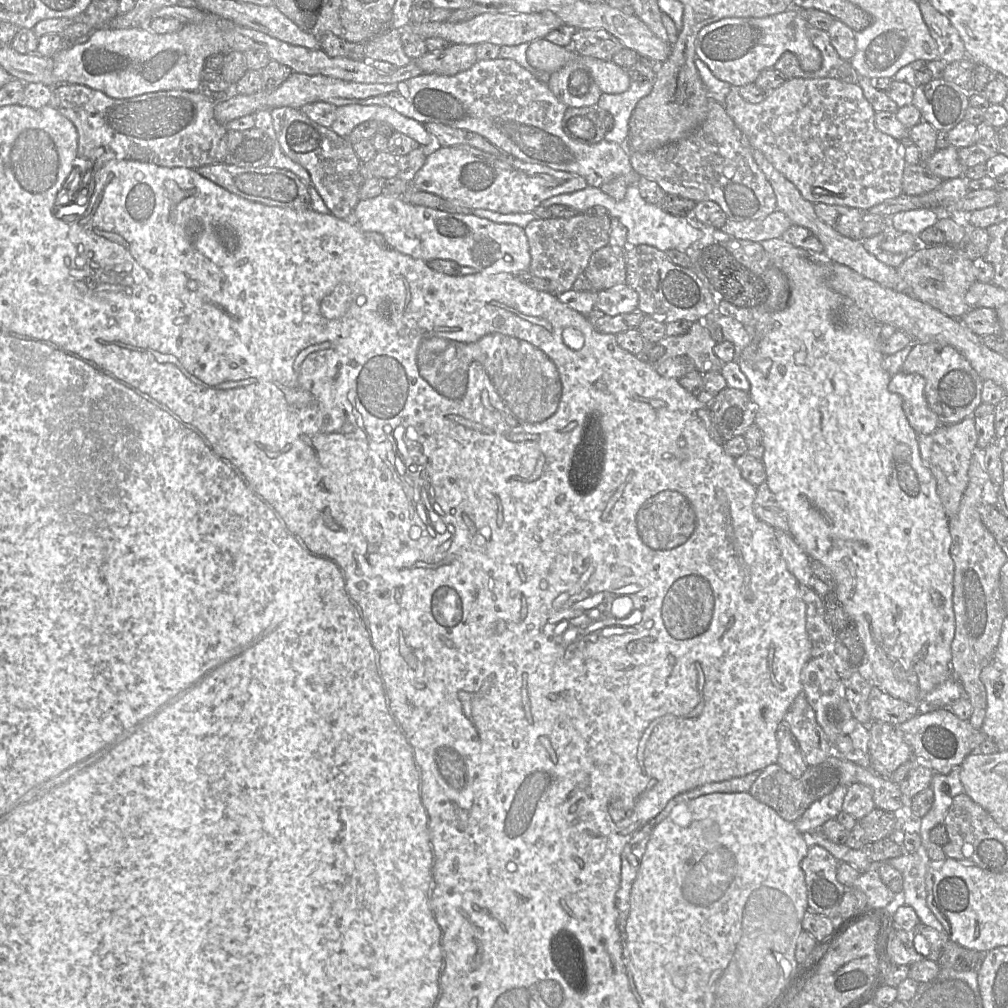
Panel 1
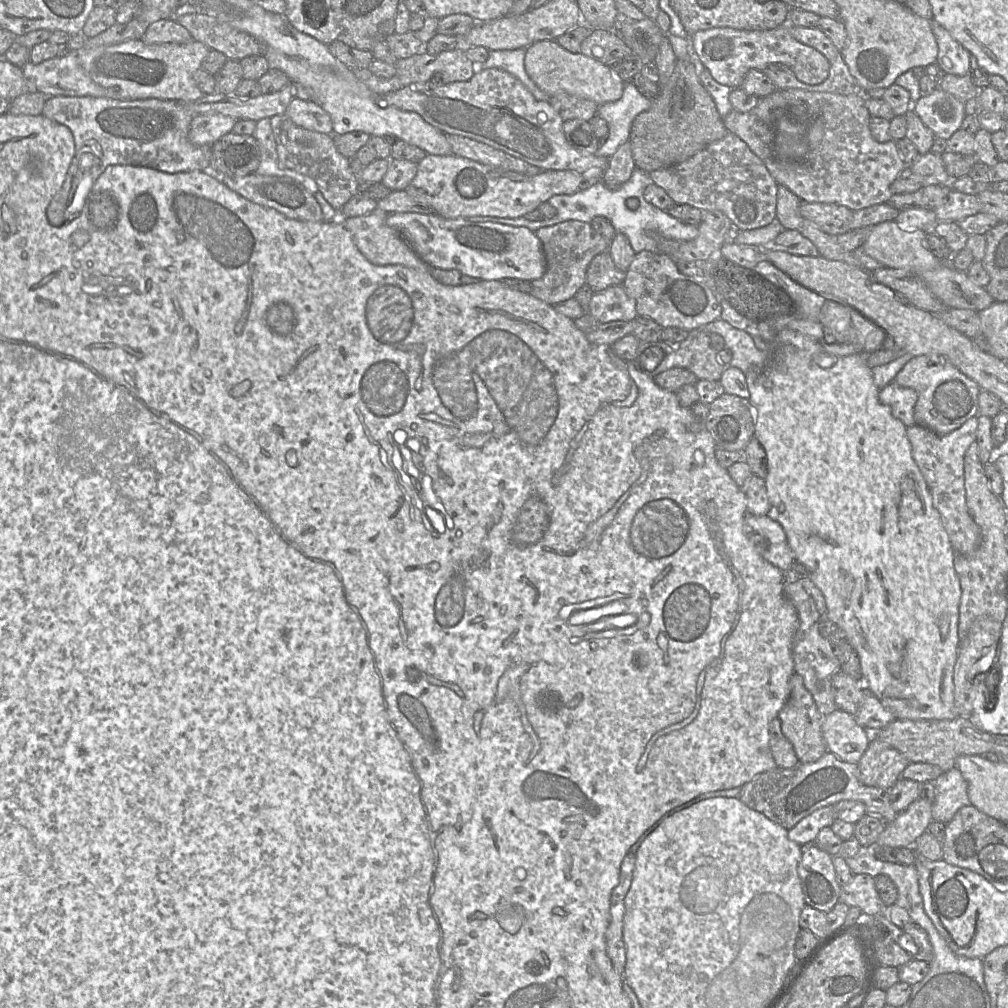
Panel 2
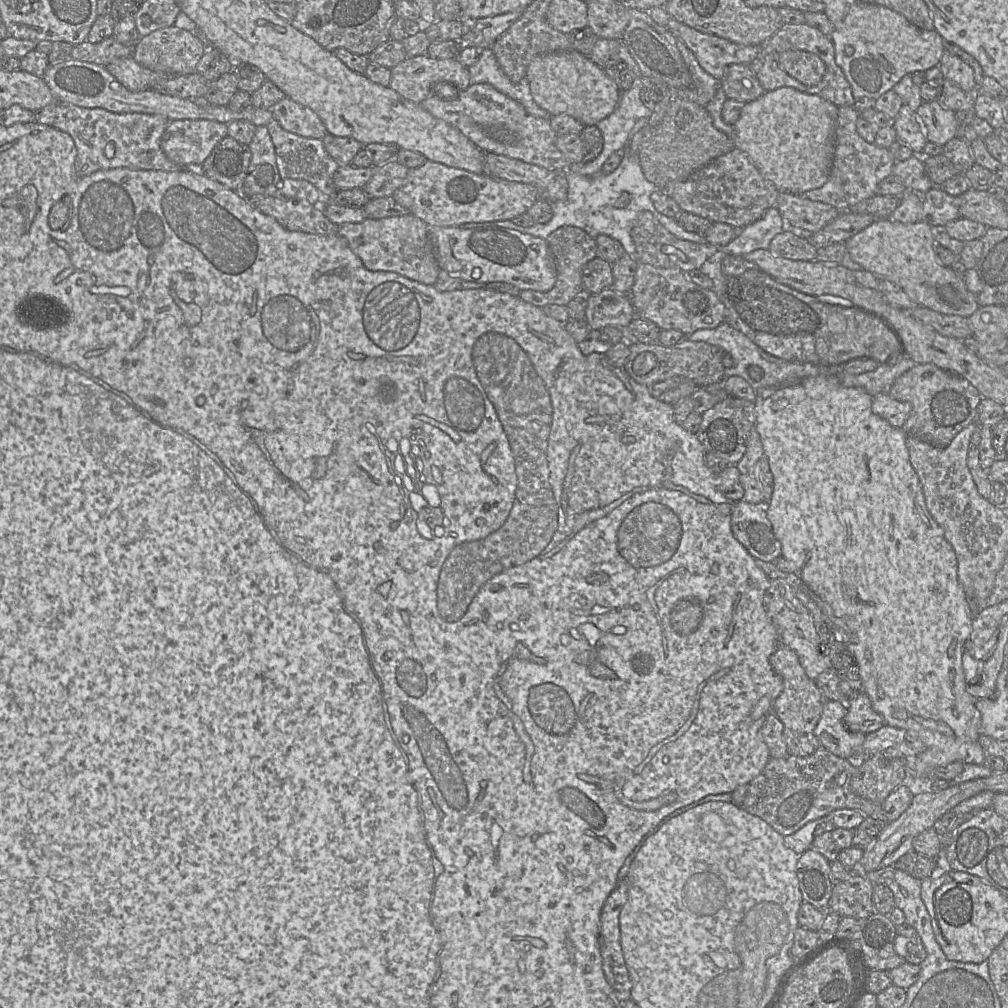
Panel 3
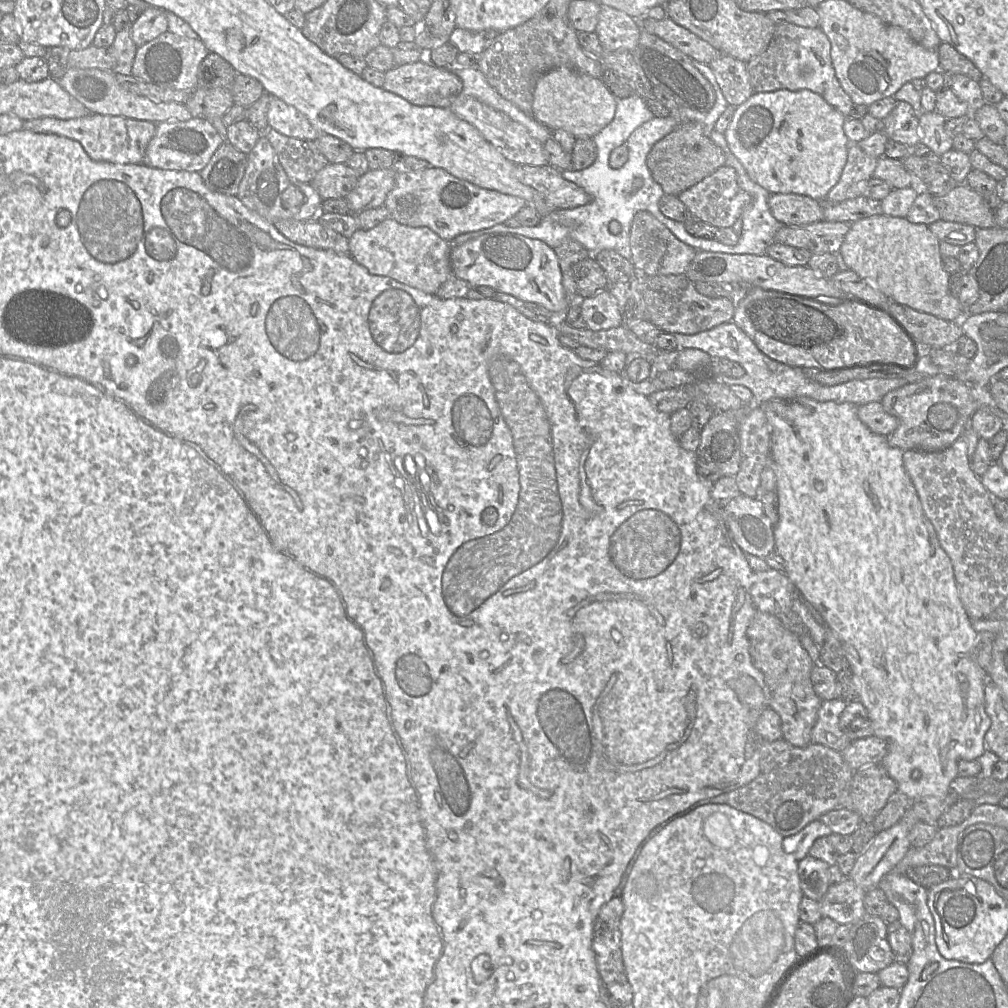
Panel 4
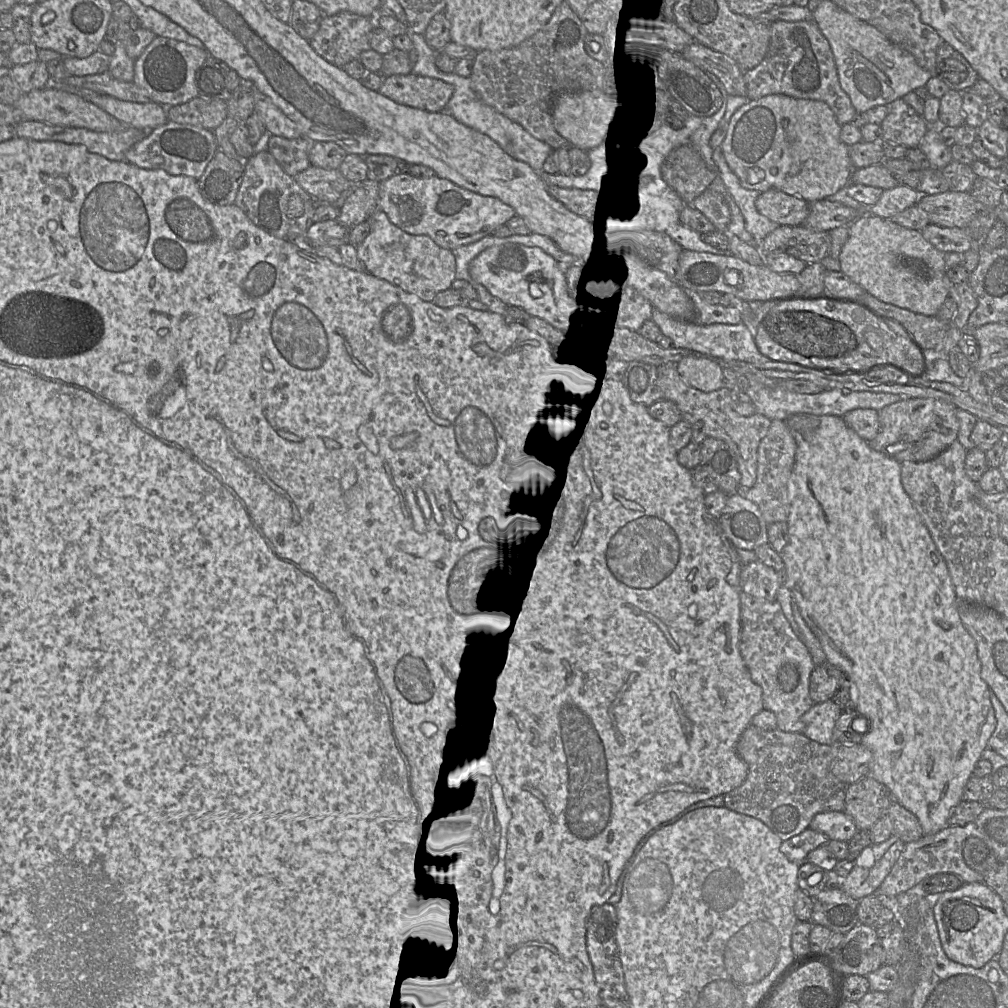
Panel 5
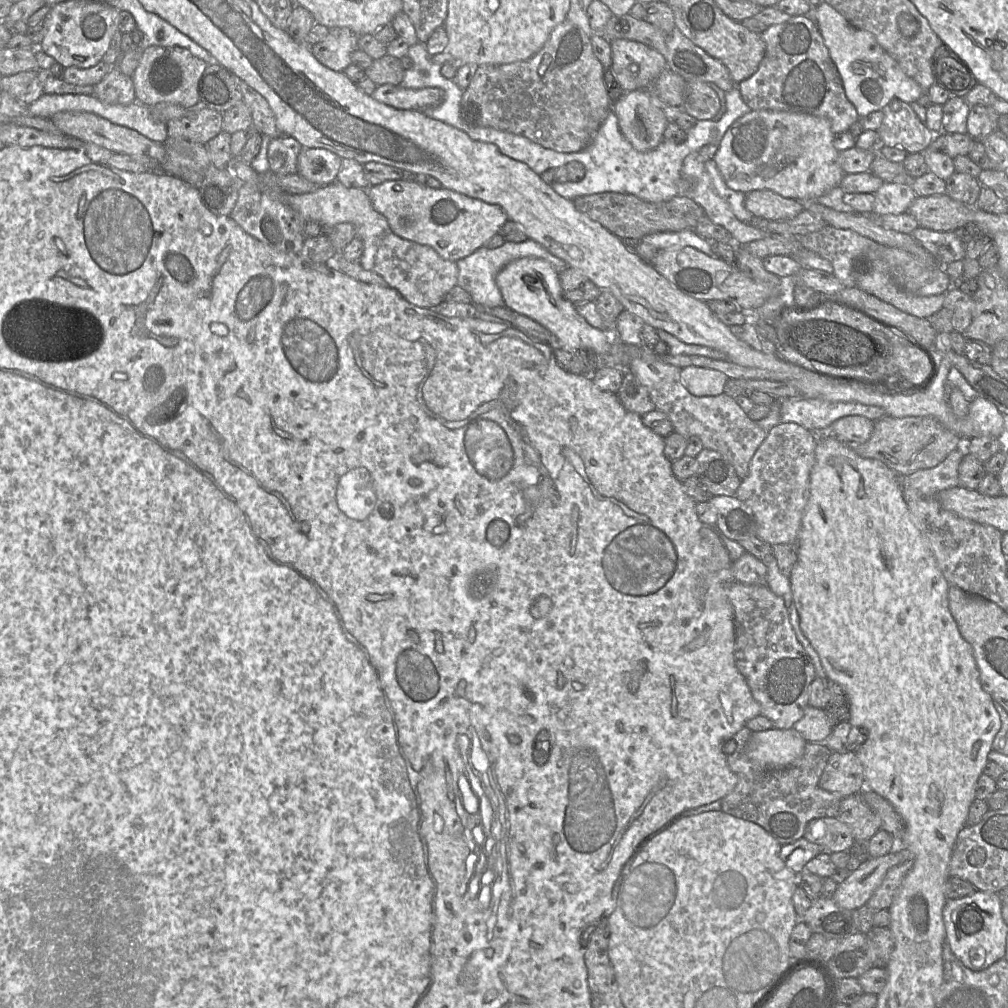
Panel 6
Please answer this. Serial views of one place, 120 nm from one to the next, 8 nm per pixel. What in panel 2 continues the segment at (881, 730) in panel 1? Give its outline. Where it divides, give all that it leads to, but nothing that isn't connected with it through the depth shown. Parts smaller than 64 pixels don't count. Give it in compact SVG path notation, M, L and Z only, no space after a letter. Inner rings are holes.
M871 736L871 742L858 765L858 779L866 786L888 791L910 761L898 750Z

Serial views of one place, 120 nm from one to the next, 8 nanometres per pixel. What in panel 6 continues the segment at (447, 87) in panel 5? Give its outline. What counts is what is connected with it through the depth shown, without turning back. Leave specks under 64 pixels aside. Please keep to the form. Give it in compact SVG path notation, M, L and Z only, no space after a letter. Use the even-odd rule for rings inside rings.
M383 84L377 86L371 96L396 109L424 111L440 105L444 101L445 92L437 87L411 89L401 85Z

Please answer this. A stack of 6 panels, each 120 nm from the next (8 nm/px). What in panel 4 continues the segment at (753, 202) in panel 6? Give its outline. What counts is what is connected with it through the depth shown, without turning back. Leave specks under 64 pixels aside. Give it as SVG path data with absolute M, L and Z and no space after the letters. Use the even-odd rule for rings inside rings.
M795 193L771 194L768 205L783 226L804 226L823 221L821 201Z

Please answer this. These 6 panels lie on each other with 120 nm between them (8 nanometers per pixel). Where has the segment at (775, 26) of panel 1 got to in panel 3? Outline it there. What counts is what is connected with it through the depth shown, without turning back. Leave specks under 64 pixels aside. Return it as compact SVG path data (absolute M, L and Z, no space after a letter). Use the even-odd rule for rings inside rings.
M669 19L666 27L683 40L694 53L700 66L720 83L725 69L731 64L750 64L760 52L760 45L741 45L718 36L693 29L676 19ZM802 50L781 52L778 56L778 66L806 86L819 84L826 71L825 63L819 56Z

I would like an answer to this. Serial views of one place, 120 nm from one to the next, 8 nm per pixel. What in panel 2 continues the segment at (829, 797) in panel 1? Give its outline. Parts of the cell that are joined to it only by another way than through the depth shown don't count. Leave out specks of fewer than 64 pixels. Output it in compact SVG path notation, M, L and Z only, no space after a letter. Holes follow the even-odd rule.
M835 805L822 807L801 819L788 830L787 836L801 847L809 846L814 844L819 831L830 827L836 819Z

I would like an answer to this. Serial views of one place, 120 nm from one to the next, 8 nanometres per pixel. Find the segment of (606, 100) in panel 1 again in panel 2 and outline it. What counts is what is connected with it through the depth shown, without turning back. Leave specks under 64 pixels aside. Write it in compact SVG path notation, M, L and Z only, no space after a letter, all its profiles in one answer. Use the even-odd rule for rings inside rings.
M630 82L624 85L622 97L598 107L597 115L603 118L609 127L609 136L595 155L611 157L619 146L630 138L631 125L638 114L648 110L652 101L643 96Z

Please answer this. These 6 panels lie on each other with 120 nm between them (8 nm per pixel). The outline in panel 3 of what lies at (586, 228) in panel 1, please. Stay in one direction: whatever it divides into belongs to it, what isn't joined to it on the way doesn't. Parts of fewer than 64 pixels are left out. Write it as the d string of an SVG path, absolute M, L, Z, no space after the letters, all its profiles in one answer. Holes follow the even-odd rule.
M562 226L553 231L546 241L555 261L556 283L547 292L521 290L519 297L525 302L541 308L549 304L567 305L576 295L584 292L582 270L589 261L597 256L596 239L578 227Z

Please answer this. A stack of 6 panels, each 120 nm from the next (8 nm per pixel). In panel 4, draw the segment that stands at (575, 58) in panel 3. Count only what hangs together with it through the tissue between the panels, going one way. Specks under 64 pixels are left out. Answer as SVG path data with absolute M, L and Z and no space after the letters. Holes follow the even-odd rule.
M559 67L544 73L533 93L533 117L550 130L562 129L575 138L593 138L614 118L617 98L601 78Z

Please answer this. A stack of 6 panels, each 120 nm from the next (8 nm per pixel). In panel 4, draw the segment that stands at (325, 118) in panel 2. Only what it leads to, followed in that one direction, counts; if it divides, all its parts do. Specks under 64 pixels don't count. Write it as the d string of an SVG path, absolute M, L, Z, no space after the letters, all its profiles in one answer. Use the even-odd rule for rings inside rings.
M271 97L267 117L269 128L285 136L314 141L321 135L304 114L277 97Z

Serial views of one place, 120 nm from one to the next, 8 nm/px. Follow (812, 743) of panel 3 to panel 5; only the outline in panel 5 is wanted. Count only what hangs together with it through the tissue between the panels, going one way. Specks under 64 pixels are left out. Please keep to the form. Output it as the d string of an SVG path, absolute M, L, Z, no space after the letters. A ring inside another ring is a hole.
M741 591L740 614L740 653L752 681L762 689L764 709L775 714L777 729L802 733L801 717L814 704L809 695L809 679L816 665L808 648L793 632L777 600L767 601Z

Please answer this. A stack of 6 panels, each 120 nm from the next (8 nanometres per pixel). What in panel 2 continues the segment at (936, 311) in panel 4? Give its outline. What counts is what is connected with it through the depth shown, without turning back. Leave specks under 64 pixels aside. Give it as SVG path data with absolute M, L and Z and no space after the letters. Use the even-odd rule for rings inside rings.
M885 221L871 227L862 248L868 256L878 261L883 267L906 270L920 278L946 308L980 312L990 307L995 301L985 287L973 283L966 272L960 272L937 258L929 250L926 237L925 230L904 231L895 221Z

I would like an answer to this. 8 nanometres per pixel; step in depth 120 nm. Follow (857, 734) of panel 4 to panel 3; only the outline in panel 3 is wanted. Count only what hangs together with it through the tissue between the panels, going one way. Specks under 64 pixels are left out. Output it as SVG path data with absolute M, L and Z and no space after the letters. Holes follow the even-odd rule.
M864 691L849 701L847 706L844 722L849 730L867 735L885 725L883 717L874 711Z

